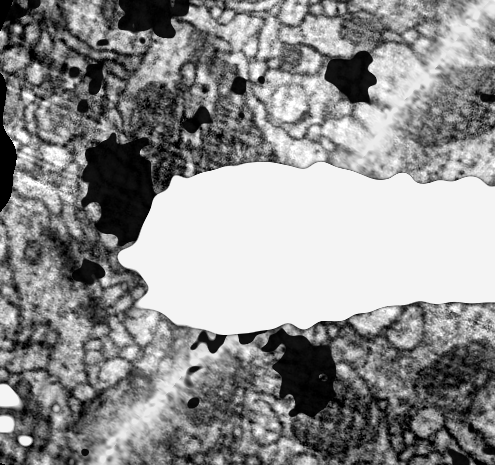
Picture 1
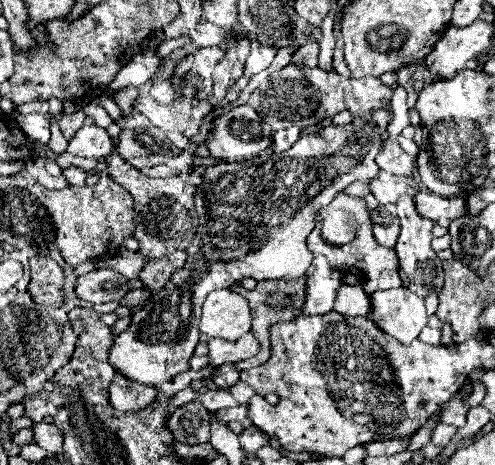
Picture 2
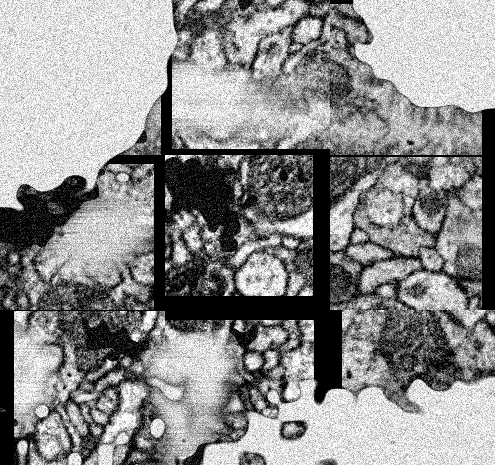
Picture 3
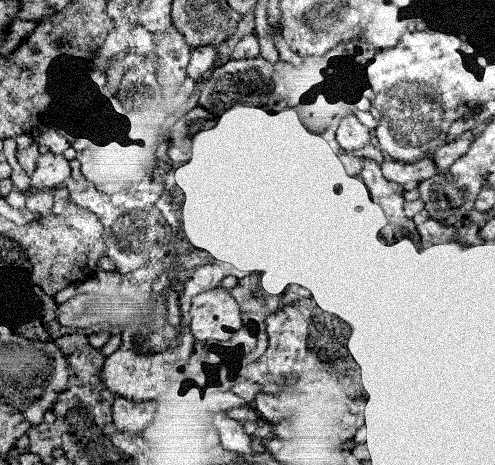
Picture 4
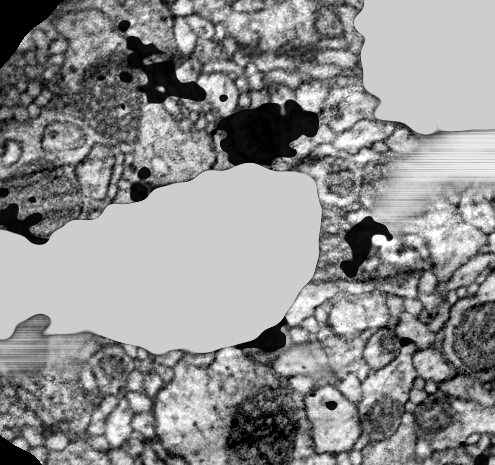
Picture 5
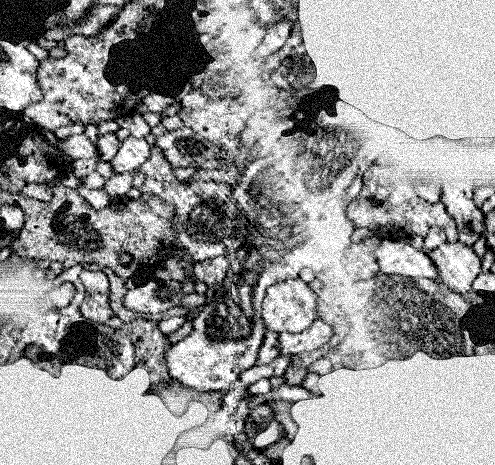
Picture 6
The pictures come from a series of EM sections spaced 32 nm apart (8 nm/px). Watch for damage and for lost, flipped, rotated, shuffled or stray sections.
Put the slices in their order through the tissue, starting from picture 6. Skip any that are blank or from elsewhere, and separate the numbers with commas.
6, 4, 2, 1, 5, 3

